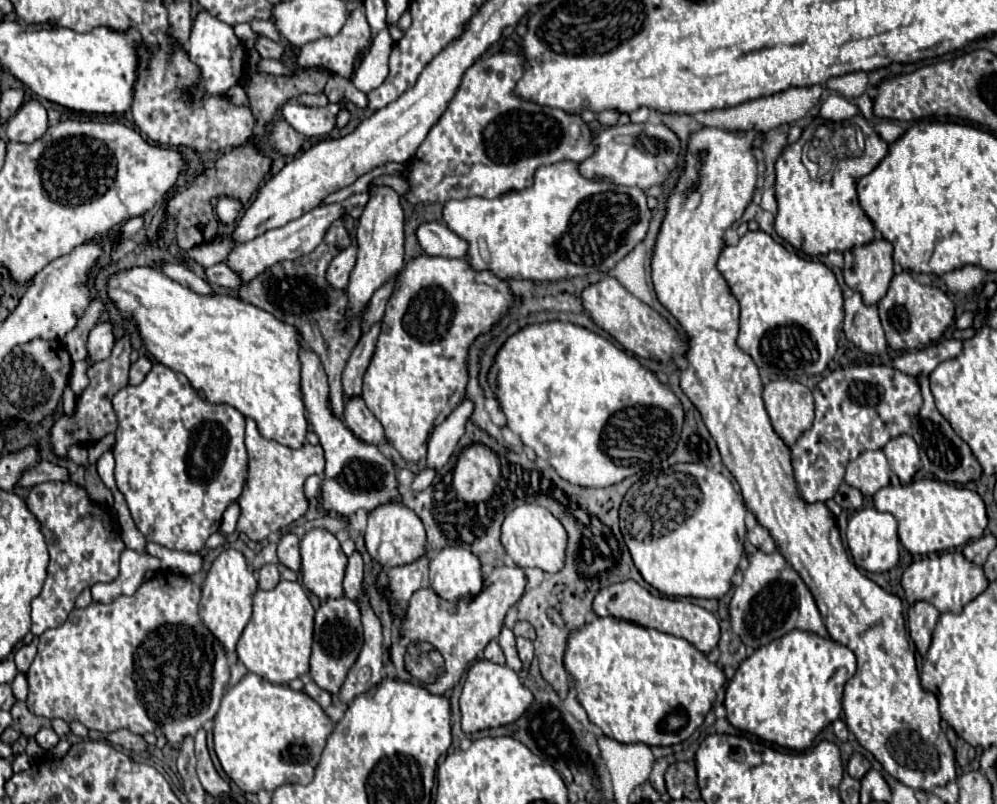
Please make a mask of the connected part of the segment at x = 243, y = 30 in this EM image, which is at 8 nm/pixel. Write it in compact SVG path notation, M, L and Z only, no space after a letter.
M239 23L239 25L235 25L233 29L235 29L235 33L237 33L239 39L247 39L247 45L249 45L249 47L255 45L255 41L257 41L259 35L257 35L247 23Z

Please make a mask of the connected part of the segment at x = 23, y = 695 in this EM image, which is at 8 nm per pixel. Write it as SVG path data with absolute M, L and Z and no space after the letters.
M19 673L15 677L15 681L11 683L11 689L13 689L15 699L19 699L19 701L25 701L27 699L27 679L25 679L23 673Z

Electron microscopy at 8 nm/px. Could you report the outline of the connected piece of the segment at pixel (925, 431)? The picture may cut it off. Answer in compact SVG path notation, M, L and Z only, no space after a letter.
M919 375L919 385L921 385L921 393L923 393L923 409L911 427L911 437L915 439L915 443L919 447L923 469L945 483L977 481L981 477L981 465L975 459L975 455L971 453L969 445L951 429L949 421L937 411L931 389L929 389L929 377Z

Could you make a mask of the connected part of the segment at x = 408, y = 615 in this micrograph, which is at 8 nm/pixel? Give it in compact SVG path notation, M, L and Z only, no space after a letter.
M497 567L489 577L489 587L485 587L473 601L449 603L441 599L433 589L419 589L417 593L413 593L407 603L405 617L399 625L399 641L389 649L389 657L395 665L395 677L401 681L411 681L411 675L403 667L405 649L411 643L427 641L435 645L445 657L445 675L439 677L433 685L427 685L429 693L443 695L447 689L457 685L465 669L475 661L485 645L499 635L509 607L515 605L525 593L525 583L525 571L521 567Z

